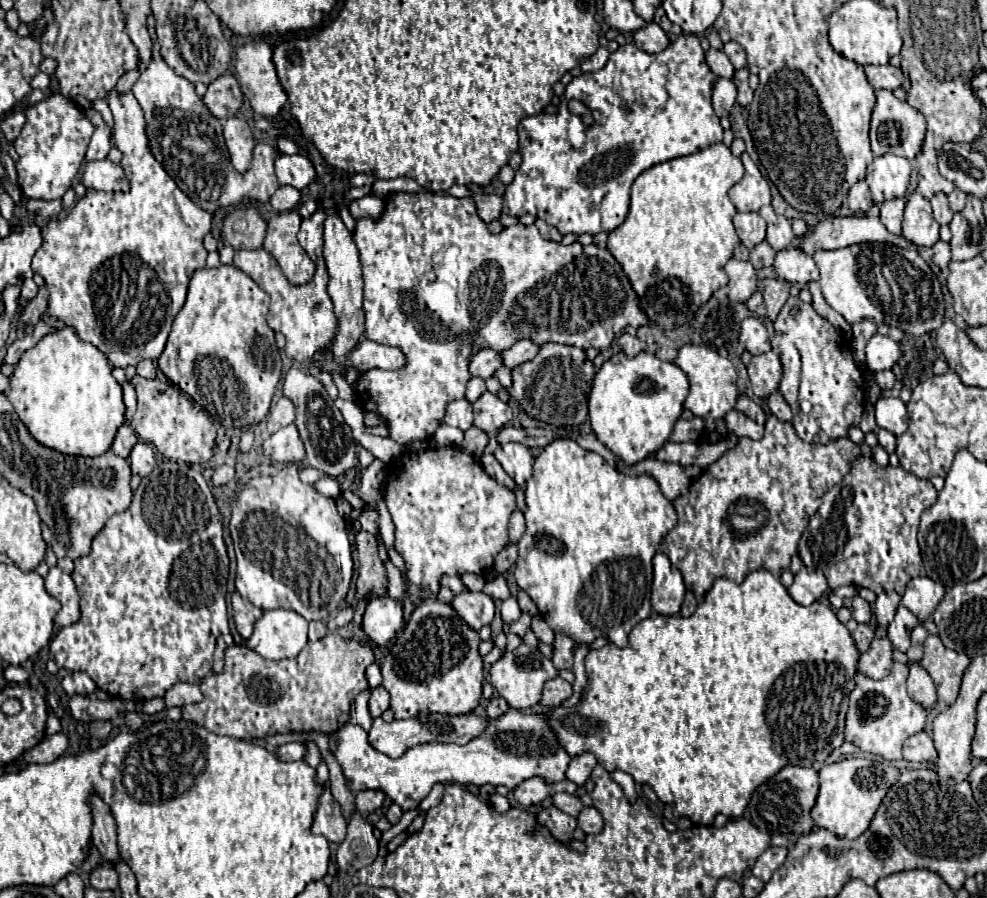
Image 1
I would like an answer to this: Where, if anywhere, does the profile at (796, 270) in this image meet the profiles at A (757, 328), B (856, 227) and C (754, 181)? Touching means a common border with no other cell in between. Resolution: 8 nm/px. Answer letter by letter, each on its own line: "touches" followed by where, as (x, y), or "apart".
A: apart
B: touches (803, 250)
C: apart

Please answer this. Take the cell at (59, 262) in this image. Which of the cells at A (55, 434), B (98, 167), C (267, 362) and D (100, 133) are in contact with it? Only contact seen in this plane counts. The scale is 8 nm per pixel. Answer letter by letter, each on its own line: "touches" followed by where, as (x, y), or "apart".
A: touches (90, 343)
B: touches (115, 191)
C: touches (178, 311)
D: touches (112, 135)

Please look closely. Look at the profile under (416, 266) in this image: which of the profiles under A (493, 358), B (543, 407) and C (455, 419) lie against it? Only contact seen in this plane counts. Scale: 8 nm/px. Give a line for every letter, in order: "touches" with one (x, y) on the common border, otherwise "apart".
A: touches (482, 349)
B: touches (563, 343)
C: touches (447, 406)

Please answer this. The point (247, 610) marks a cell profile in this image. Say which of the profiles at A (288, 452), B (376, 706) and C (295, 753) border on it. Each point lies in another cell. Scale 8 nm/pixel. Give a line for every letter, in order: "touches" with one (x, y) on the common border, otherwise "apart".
A: apart
B: apart
C: apart

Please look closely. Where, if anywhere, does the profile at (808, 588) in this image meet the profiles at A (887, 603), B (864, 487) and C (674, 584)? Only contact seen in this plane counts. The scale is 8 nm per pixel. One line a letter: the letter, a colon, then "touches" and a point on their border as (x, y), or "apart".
A: apart
B: touches (821, 571)
C: apart

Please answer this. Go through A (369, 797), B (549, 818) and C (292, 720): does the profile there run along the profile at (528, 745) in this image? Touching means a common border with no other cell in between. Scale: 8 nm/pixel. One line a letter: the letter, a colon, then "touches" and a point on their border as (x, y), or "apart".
A: touches (372, 789)
B: apart
C: touches (341, 726)

